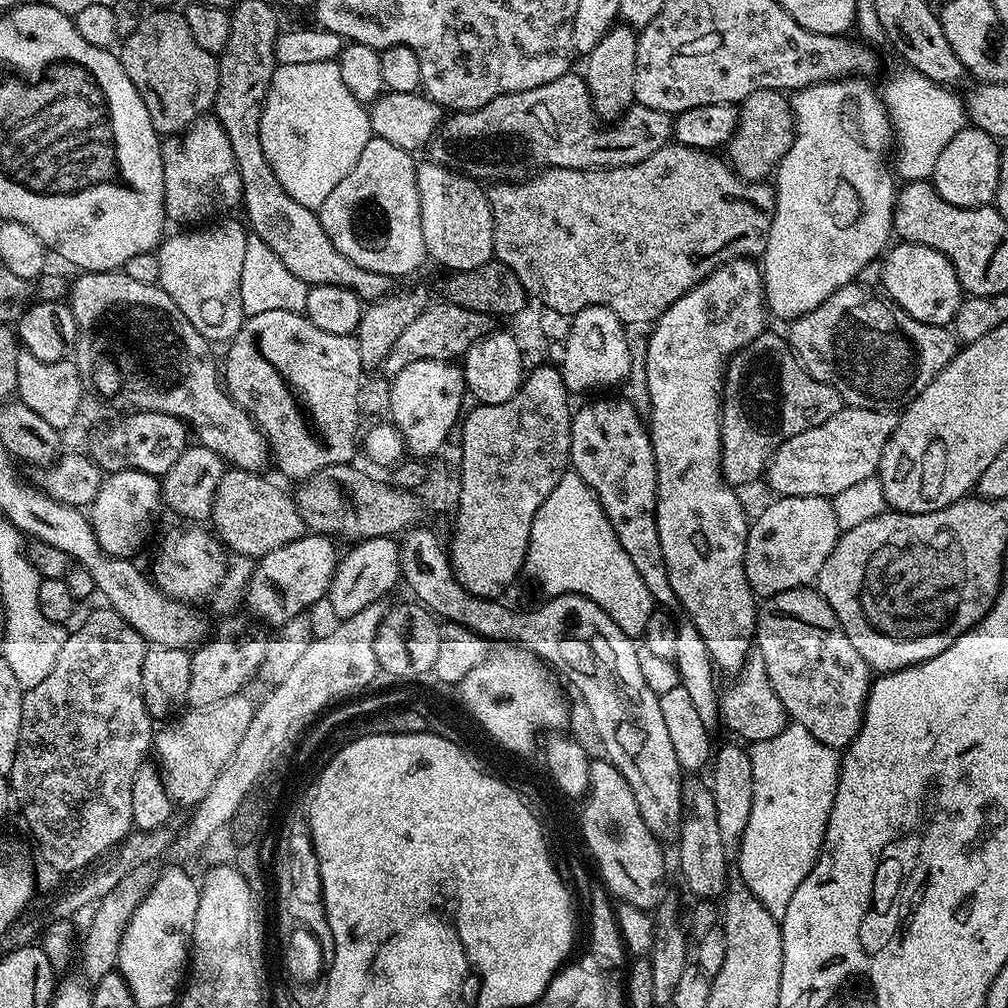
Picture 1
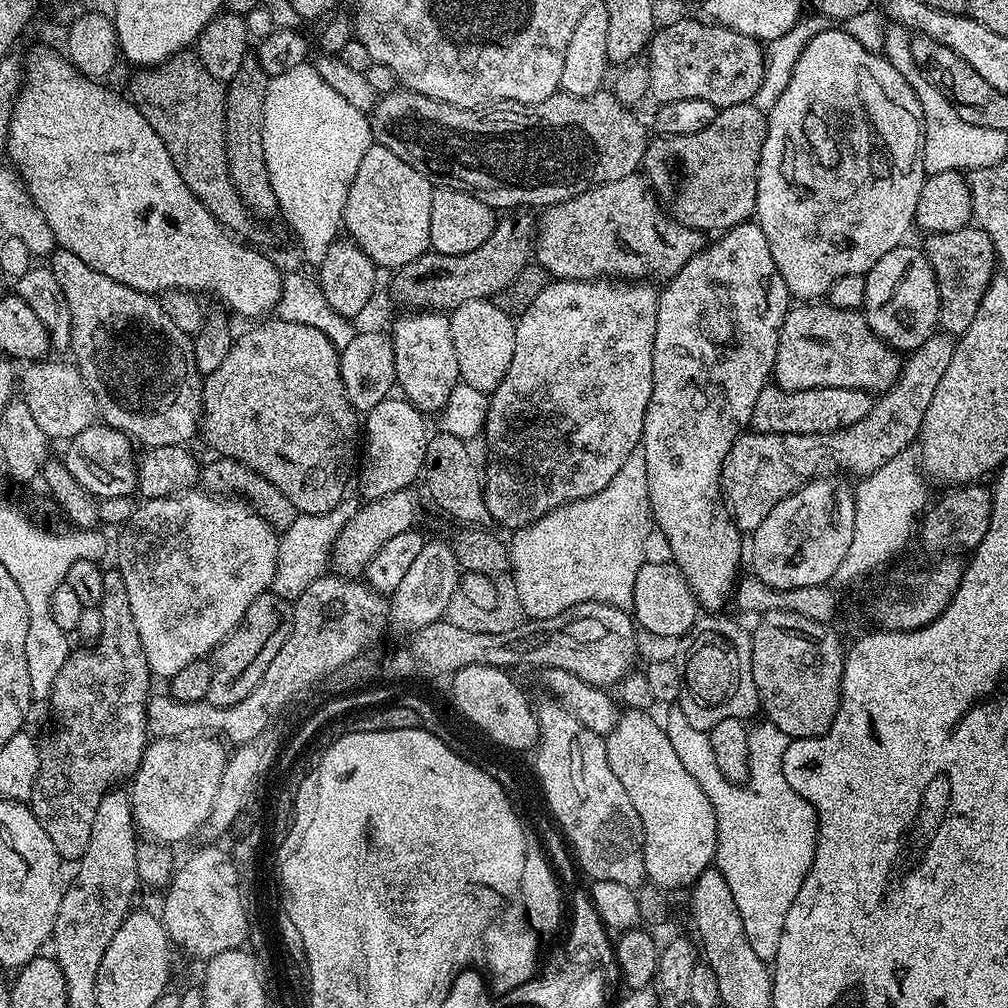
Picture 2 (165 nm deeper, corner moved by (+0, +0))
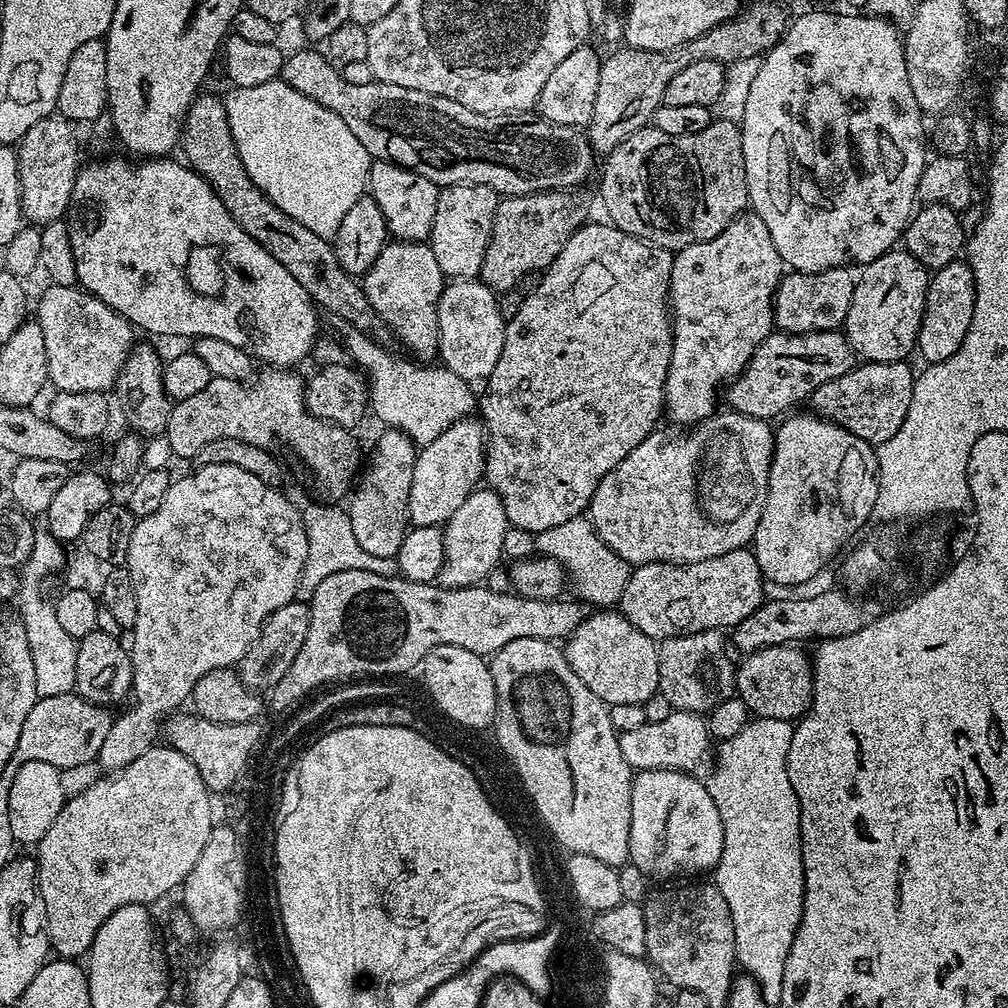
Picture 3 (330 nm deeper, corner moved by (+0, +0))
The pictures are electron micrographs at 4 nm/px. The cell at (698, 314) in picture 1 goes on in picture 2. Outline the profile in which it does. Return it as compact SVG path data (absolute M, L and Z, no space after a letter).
M755 222L739 224L738 226L728 229L728 231L723 233L723 235L721 235L719 238L713 240L716 240L713 242L713 244L711 241L711 243L705 246L701 252L694 254L686 262L686 266L682 266L682 270L678 270L678 274L663 285L664 292L662 288L662 291L659 293L656 302L656 333L654 334L654 354L652 355L652 361L654 362L654 370L652 371L652 393L650 394L650 402L648 403L648 413L644 419L644 438L642 445L645 450L646 473L647 481L649 482L649 505L652 508L652 519L655 527L658 529L658 532L660 530L661 534L664 535L664 540L666 543L668 543L669 550L672 551L670 560L673 564L680 568L680 572L684 575L686 582L689 584L690 590L696 596L696 602L699 607L707 610L709 613L716 614L721 610L724 610L724 607L726 607L727 604L730 604L730 601L733 599L738 577L742 572L740 571L740 555L742 555L743 552L745 555L746 552L745 541L744 544L742 541L740 541L740 539L742 539L741 530L736 524L736 521L733 520L732 514L729 512L728 505L724 499L720 475L724 469L724 459L726 458L726 454L731 450L732 443L741 436L741 434L749 427L749 425L751 425L752 415L754 414L754 406L758 402L758 394L769 383L772 374L772 367L774 366L774 358L778 354L778 334L780 333L780 327L782 326L782 322L786 318L786 314L788 313L788 309L790 307L790 297L788 295L788 287L786 286L786 282L782 282L782 274L778 274L778 266L774 266L774 254L770 254L770 242L766 242L766 234L762 234L759 224Z

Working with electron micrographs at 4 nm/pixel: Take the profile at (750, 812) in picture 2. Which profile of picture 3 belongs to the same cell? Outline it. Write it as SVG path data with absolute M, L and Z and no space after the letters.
M752 718L749 719L748 725L742 730L738 730L738 734L734 734L734 738L729 740L719 741L718 747L714 752L714 760L716 756L716 769L712 772L712 777L707 777L706 783L708 785L708 793L710 798L714 798L714 806L718 806L718 814L722 814L722 830L724 831L724 845L722 846L722 858L716 864L714 869L714 883L718 891L722 894L722 898L726 898L726 906L730 906L730 918L734 922L734 946L736 947L736 964L739 965L747 975L751 976L757 984L760 985L760 993L762 998L766 998L766 1002L769 1006L779 1005L782 998L782 974L786 972L786 958L790 954L790 946L794 942L794 934L798 930L800 925L800 919L802 918L802 910L804 909L804 867L802 866L802 842L800 841L800 803L798 798L794 794L794 786L790 786L790 778L788 777L788 771L786 770L786 758L788 757L788 751L790 750L790 738L792 737L792 729L794 727L793 721L779 720L778 718Z

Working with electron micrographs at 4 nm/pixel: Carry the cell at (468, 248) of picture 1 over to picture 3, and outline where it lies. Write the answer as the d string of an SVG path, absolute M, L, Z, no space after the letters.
M450 184L440 188L430 243L445 277L462 280L479 277L500 201L498 193L485 184Z

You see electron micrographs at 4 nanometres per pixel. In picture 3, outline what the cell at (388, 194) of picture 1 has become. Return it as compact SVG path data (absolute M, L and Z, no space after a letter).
M373 159L368 171L367 191L374 198L389 233L398 240L427 241L432 235L434 210L438 206L440 188L430 178L422 178L414 170L393 164L391 160Z

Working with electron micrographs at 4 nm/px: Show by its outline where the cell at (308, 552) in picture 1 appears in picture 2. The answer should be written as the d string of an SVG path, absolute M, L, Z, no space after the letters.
M415 487L403 488L400 492L386 494L377 500L361 503L352 518L345 524L345 528L333 542L330 568L337 576L345 578L363 577L369 562L394 538L403 532L413 531L417 527L416 519L420 516L420 496Z

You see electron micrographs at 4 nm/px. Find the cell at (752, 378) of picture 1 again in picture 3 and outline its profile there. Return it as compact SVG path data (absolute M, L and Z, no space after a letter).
M908 360L857 363L855 368L842 374L842 378L830 378L830 382L822 382L822 386L812 392L811 411L850 430L850 434L862 438L867 444L879 446L894 438L902 422L906 422L914 379L910 365Z

